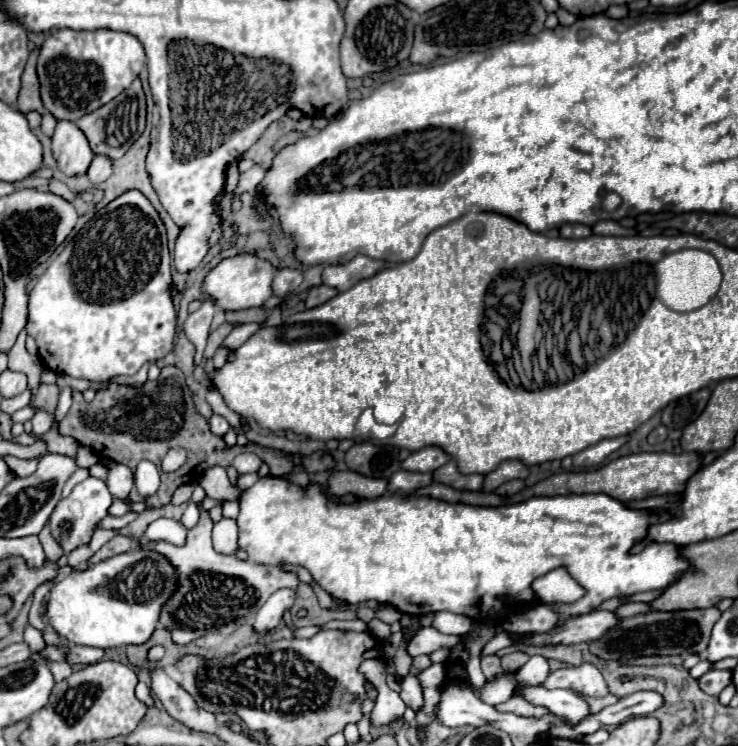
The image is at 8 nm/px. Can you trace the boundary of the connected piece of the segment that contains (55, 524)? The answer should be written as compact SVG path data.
M88 476L84 482L76 484L74 490L70 492L70 496L62 498L58 502L58 506L54 508L54 512L50 514L48 526L50 526L52 538L62 546L62 550L66 554L70 554L72 550L76 550L76 548L80 548L92 540L92 534L96 532L100 520L108 516L110 506L112 506L112 496L108 492L106 482Z

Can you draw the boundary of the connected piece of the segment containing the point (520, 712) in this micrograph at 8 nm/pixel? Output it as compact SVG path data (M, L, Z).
M514 692L506 702L496 704L494 706L498 712L508 712L508 714L516 714L516 716L524 716L524 718L540 718L548 714L546 706L532 706L524 696L520 696L518 692Z

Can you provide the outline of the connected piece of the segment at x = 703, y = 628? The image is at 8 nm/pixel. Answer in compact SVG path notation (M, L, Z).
M716 606L706 610L676 610L676 612L650 612L638 614L632 618L624 618L612 634L600 638L600 642L590 642L592 654L604 660L630 660L638 656L652 654L704 654L708 648L710 632L714 622L720 618L720 610Z

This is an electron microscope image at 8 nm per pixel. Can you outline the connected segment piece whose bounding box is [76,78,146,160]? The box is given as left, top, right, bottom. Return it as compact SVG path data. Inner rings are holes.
M136 78L136 82L132 82L132 86L128 90L124 90L120 96L116 96L112 102L108 102L102 108L98 108L98 110L82 116L80 120L76 120L76 126L84 132L92 152L102 154L110 160L118 160L126 154L126 150L142 134L144 124L146 124L146 98L142 92L140 78Z

